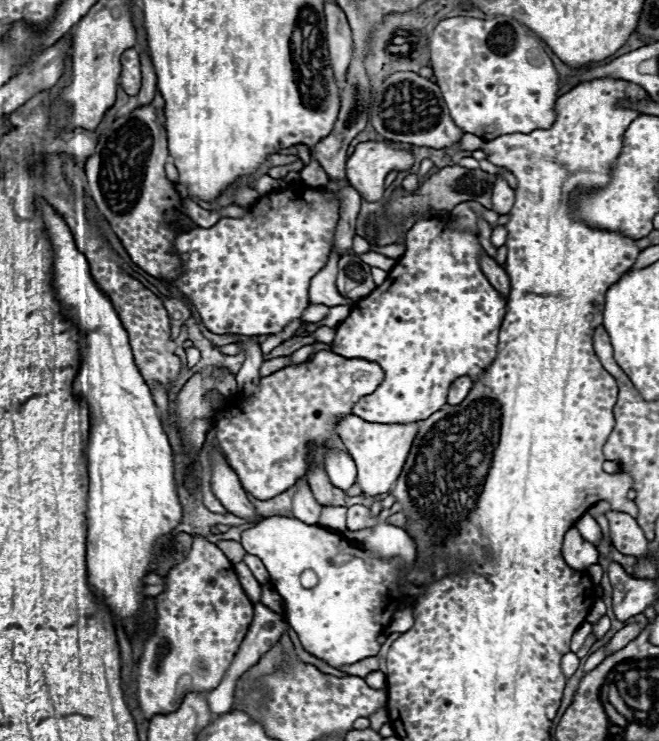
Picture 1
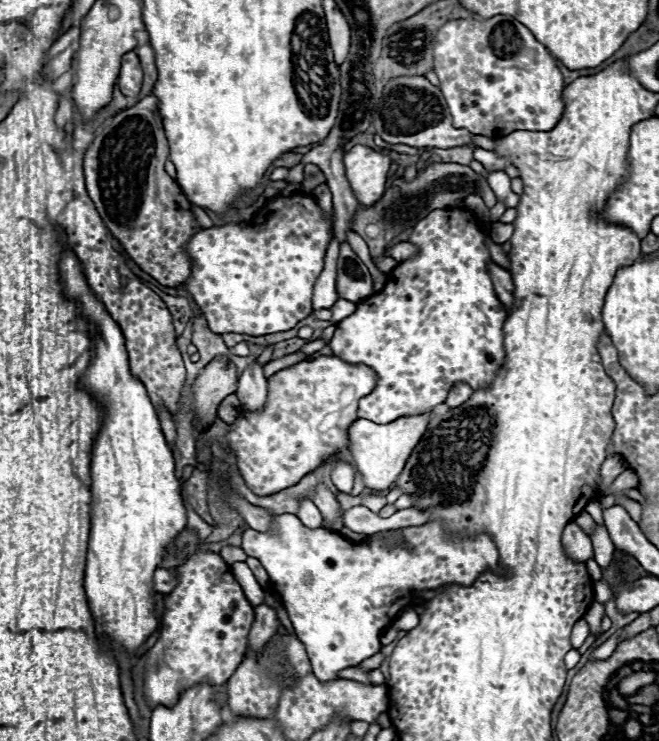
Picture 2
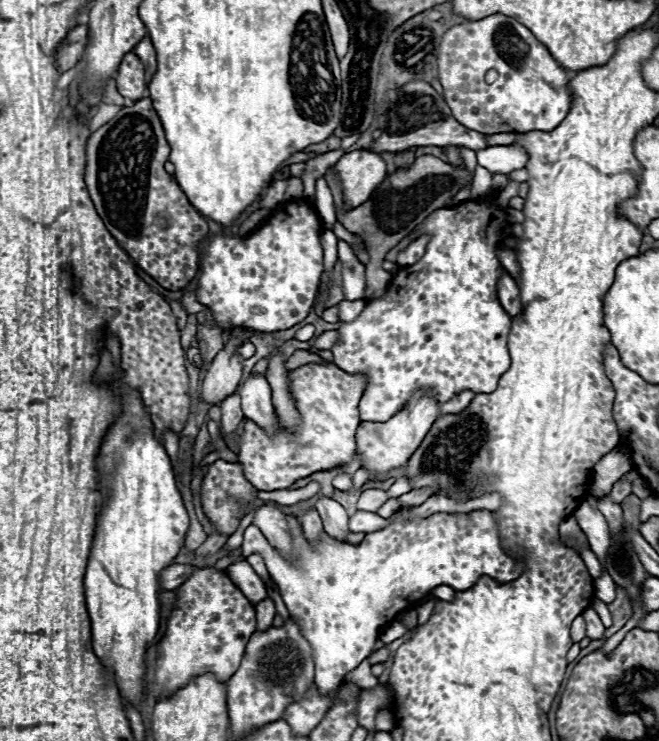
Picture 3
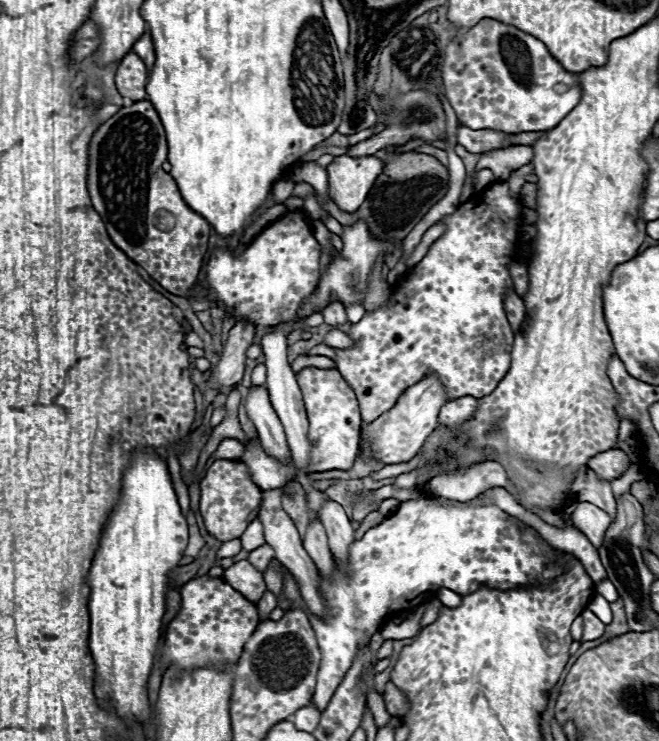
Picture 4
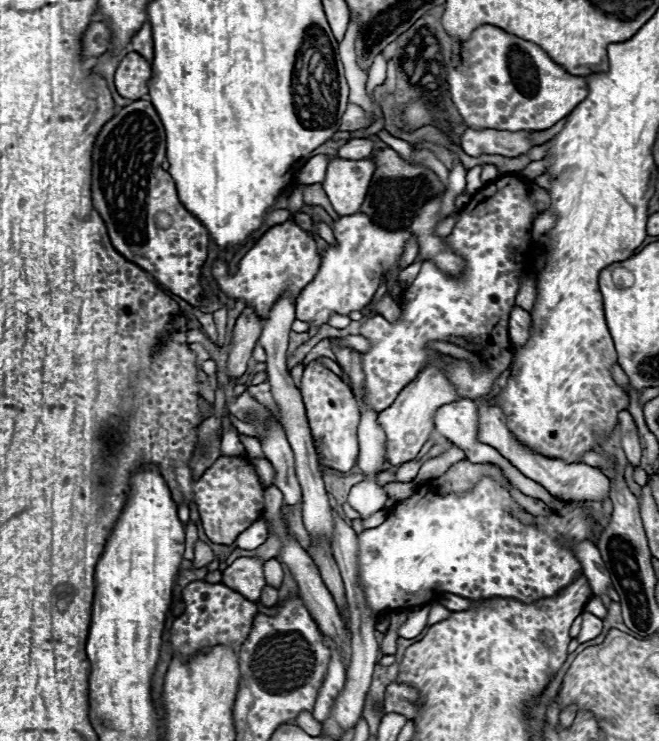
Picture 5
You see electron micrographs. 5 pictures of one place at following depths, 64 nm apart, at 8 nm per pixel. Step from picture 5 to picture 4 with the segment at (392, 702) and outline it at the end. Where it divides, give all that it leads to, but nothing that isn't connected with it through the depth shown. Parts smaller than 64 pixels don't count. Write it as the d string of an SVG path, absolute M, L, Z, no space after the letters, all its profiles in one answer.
M386 688L384 690L384 702L386 702L386 708L392 716L402 716L408 710L406 696L398 688Z

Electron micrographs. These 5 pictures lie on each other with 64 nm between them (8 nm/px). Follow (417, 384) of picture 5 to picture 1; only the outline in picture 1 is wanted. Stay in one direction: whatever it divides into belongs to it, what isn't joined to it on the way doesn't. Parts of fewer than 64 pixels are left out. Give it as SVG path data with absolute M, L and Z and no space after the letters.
M350 414L336 422L336 432L342 438L346 450L350 450L350 454L354 456L354 462L358 466L356 484L360 486L362 494L368 498L376 498L380 494L388 494L394 482L398 480L402 466L406 462L406 454L410 452L410 442L414 440L414 434L418 432L418 422L406 424L406 426L372 424Z

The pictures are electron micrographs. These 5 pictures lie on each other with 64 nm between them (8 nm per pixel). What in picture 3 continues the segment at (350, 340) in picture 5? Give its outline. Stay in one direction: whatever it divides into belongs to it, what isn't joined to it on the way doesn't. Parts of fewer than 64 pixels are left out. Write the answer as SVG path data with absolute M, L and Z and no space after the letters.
M328 330L328 332L324 332L324 334L320 334L320 336L316 338L316 342L314 342L314 346L312 346L312 348L328 350L336 340L338 340L338 334L336 334L334 330Z

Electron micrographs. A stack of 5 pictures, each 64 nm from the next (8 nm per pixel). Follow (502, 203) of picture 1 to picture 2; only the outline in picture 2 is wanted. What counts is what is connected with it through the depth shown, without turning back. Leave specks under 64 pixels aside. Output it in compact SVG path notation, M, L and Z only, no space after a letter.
M490 172L490 188L496 194L498 202L504 202L506 208L516 208L520 198L510 190L510 176L504 172Z

